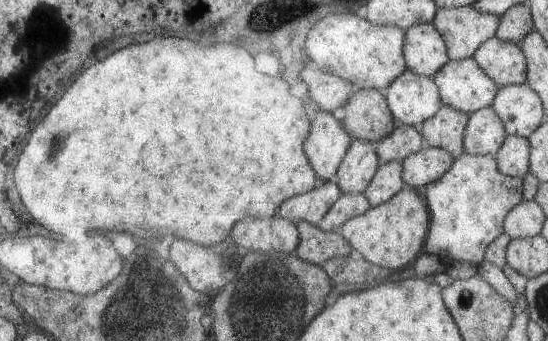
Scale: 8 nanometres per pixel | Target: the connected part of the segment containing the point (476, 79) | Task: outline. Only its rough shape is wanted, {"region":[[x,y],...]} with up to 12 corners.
{"region":[[473,57],[449,60],[431,79],[441,104],[467,115],[498,89]]}

